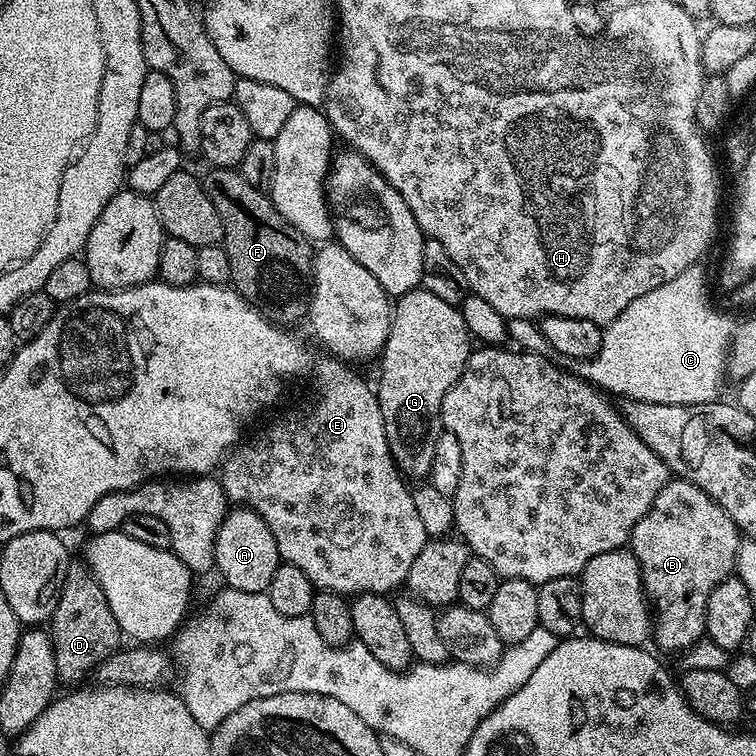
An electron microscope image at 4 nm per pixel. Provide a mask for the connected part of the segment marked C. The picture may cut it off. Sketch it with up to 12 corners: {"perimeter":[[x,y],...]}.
{"perimeter":[[703,263],[634,298],[579,375],[710,404],[734,328]]}

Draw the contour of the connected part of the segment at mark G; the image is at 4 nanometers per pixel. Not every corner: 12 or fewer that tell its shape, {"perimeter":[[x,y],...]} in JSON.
{"perimeter":[[395,297],[378,356],[396,467],[431,477],[442,398],[473,351],[461,309]]}

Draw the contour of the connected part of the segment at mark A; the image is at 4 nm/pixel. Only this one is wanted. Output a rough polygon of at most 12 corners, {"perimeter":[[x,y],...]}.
{"perimeter":[[233,507],[216,539],[223,583],[267,592],[281,564],[270,526]]}

